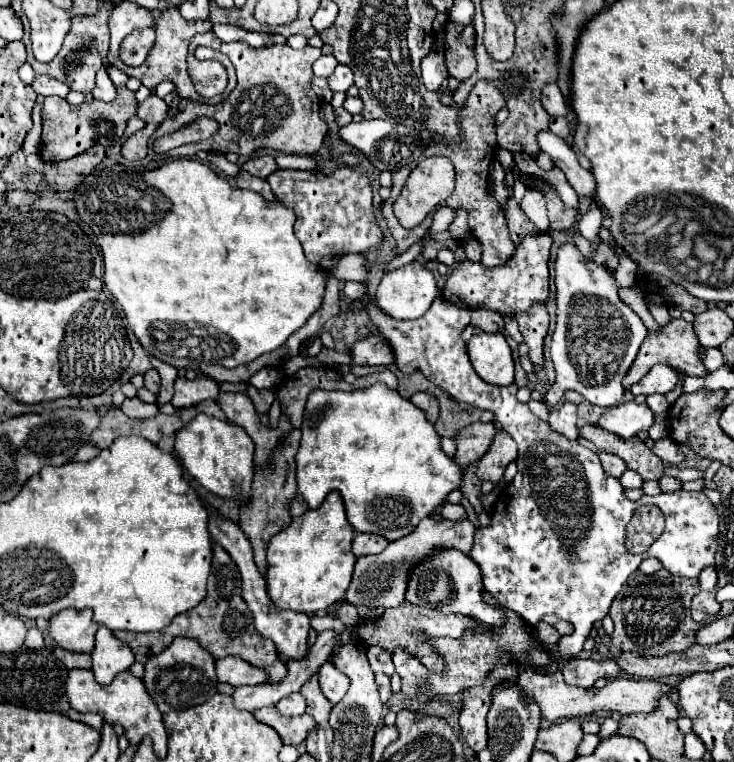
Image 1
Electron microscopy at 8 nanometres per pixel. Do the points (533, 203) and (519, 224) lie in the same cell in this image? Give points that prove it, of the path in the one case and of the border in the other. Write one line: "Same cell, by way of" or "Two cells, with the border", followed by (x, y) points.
Two cells, with the border (521, 206), (522, 210), (524, 211), (524, 214), (526, 214), (526, 216), (543, 233)

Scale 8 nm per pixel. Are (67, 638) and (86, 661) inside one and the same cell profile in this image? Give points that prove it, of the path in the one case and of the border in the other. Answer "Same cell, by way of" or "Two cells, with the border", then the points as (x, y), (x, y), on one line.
Two cells, with the border (55, 645), (58, 645), (60, 646), (60, 648), (63, 648), (64, 650), (70, 652), (91, 653)

